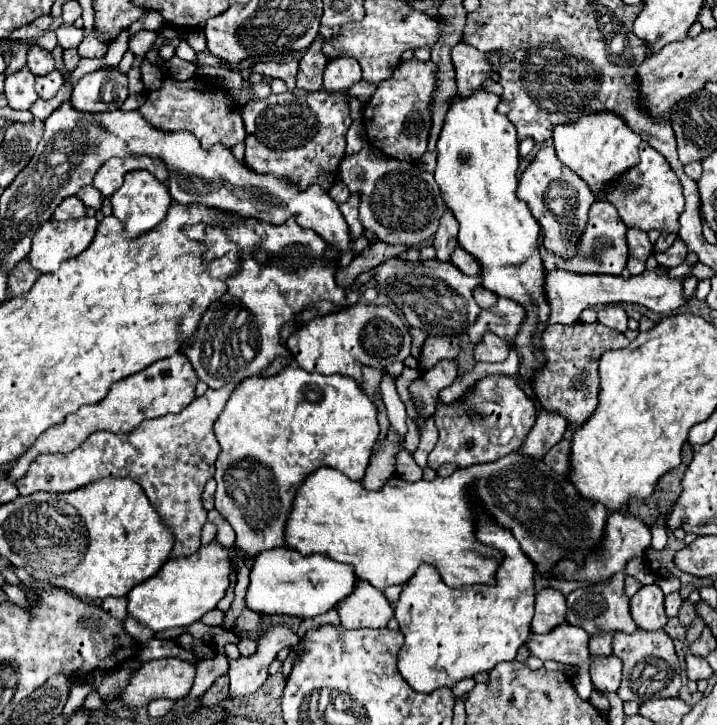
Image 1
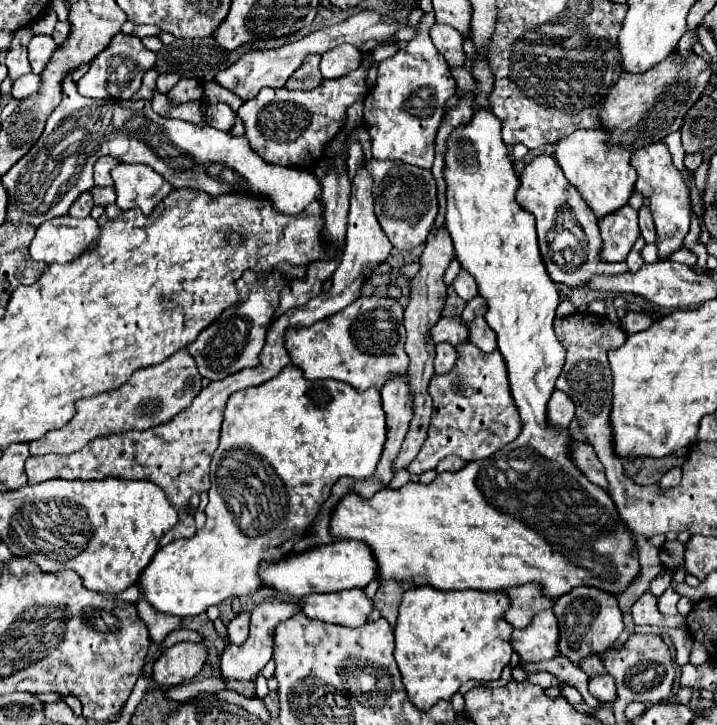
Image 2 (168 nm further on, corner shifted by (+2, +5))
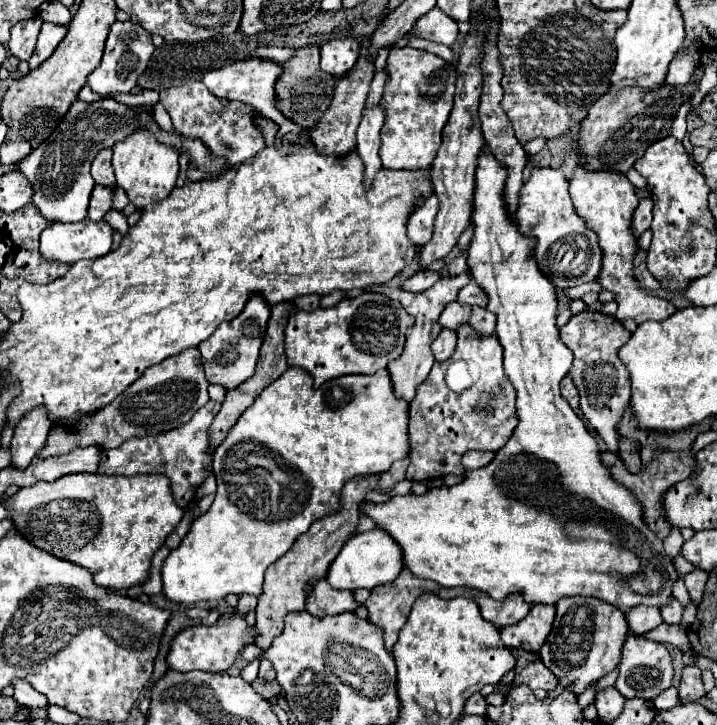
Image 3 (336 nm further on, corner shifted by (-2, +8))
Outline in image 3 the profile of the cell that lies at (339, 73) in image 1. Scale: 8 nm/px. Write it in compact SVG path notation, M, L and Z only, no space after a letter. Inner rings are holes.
M336 38L322 44L320 68L336 78L342 78L358 60L360 44L354 38Z

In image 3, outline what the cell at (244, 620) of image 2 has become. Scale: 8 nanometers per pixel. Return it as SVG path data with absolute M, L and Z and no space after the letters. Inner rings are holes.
M238 596L238 606L236 606L236 610L238 610L238 614L246 616L248 612L256 610L256 604L258 604L258 598L256 598L256 596Z

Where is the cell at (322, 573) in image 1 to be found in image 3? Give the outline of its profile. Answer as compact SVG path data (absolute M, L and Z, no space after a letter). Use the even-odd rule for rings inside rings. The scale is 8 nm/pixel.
M374 528L352 536L342 546L340 554L334 558L334 562L328 568L328 580L334 588L340 588L340 590L358 590L358 588L372 590L378 584L396 580L402 568L404 568L402 550L398 548L398 544L394 544L394 540L390 540L390 536L382 532L382 528Z

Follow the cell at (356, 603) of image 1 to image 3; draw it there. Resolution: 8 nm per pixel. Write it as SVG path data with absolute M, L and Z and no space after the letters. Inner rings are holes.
M326 578L316 580L306 598L306 610L318 618L352 612L354 608L356 608L356 602L352 598L352 592L332 588Z

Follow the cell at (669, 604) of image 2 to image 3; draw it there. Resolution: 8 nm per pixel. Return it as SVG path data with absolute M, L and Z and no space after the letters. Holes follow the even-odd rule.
M672 598L672 602L668 606L662 606L660 608L662 612L662 620L664 624L680 624L680 618L682 618L682 606L676 598Z

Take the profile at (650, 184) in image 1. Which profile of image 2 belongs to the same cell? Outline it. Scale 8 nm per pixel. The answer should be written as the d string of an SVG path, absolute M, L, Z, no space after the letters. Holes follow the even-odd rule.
M654 143L654 145L646 145L642 149L635 150L631 155L631 163L638 175L634 191L640 193L642 197L650 199L650 211L652 211L656 233L658 233L658 241L656 241L658 255L660 255L660 259L666 259L672 251L676 251L682 245L682 241L690 229L688 187L684 185L682 175L674 167L672 157L664 143Z

